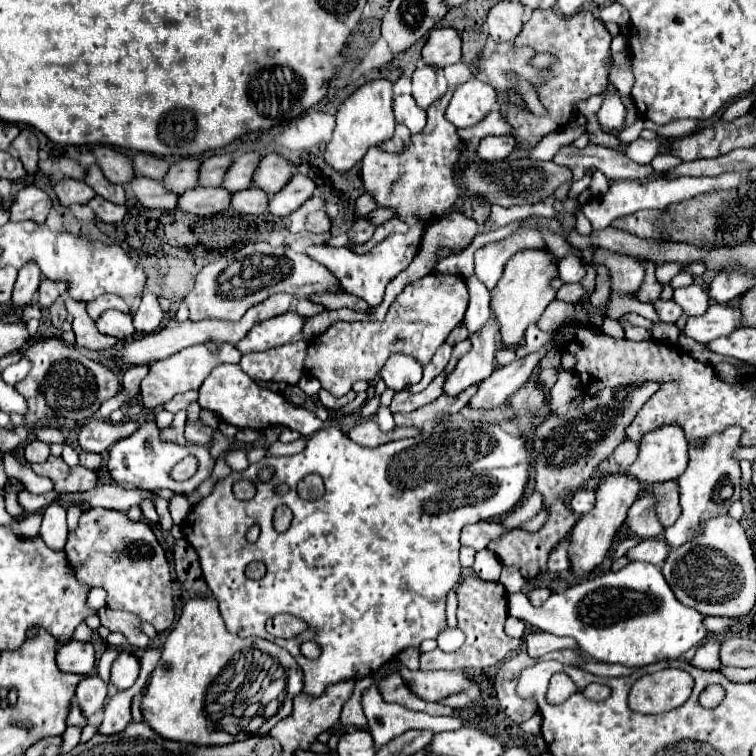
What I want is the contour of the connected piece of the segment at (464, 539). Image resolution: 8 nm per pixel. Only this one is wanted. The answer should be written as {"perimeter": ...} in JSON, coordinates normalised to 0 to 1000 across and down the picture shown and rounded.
{"perimeter":[[[634,689],[628,694],[618,694],[610,702],[610,721],[620,721],[628,729],[639,729],[644,726],[644,721],[655,713],[660,713],[663,708],[668,708],[673,700],[665,697],[657,689]]]}

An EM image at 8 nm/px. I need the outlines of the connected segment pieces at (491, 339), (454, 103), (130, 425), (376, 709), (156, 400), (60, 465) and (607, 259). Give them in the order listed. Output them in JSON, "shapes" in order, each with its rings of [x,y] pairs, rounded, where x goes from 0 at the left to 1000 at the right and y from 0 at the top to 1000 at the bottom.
{"shapes":[[[[649,419],[649,425],[634,438],[631,443],[620,446],[626,454],[626,462],[607,475],[604,485],[591,496],[586,517],[589,522],[607,522],[620,509],[634,507],[636,501],[644,501],[652,493],[652,470],[655,470],[655,454],[657,454],[657,425]]],[[[623,104],[599,120],[599,128],[589,147],[589,157],[597,160],[604,171],[626,168],[655,139],[657,139],[655,118],[644,110],[636,110],[634,104]]],[[[123,554],[115,562],[104,567],[104,591],[110,597],[123,597],[123,599],[136,599],[142,597],[149,586],[176,575],[184,567],[181,557],[168,557],[168,560],[142,560],[136,554]]],[[[512,888],[507,893],[493,893],[493,903],[488,911],[480,914],[480,922],[478,922],[478,933],[480,933],[480,943],[483,948],[488,951],[488,970],[493,972],[493,980],[499,988],[507,988],[509,983],[515,983],[517,978],[528,975],[530,970],[541,967],[541,964],[567,964],[567,967],[602,967],[604,962],[610,962],[610,951],[602,951],[602,948],[573,948],[573,946],[562,946],[562,943],[554,943],[554,940],[541,940],[525,930],[509,930],[504,917],[501,917],[501,903],[517,893],[520,888]]],[[[298,454],[298,456],[292,456],[292,467],[290,470],[282,470],[279,464],[274,464],[271,456],[255,456],[255,459],[242,462],[242,464],[221,472],[221,475],[202,478],[194,499],[187,504],[187,533],[194,541],[213,538],[224,528],[229,528],[234,520],[263,515],[266,507],[271,504],[271,499],[279,493],[279,488],[287,480],[316,480],[316,475],[319,475],[319,467],[311,462],[311,456]]],[[[65,604],[60,612],[44,618],[49,628],[70,634],[77,652],[110,652],[128,642],[128,626],[107,615],[91,618],[81,604]]],[[[787,329],[784,335],[787,348],[798,348],[806,353],[808,358],[808,382],[813,388],[843,388],[851,366],[853,366],[853,356],[848,353],[848,340],[837,340],[837,337],[821,337],[821,335],[811,335],[811,332],[800,332],[800,329]]]]}

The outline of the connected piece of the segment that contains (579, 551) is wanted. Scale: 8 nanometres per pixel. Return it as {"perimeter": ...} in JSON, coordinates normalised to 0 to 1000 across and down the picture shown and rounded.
{"perimeter":[[[806,628],[798,631],[792,644],[790,644],[790,665],[787,673],[776,681],[771,681],[761,697],[755,700],[755,721],[753,721],[753,755],[758,758],[758,763],[774,766],[779,761],[784,761],[784,755],[798,745],[800,734],[808,726],[808,718],[813,713],[813,705],[819,702],[819,697],[824,694],[832,671],[837,668],[837,663],[843,660],[848,642],[843,639],[843,634],[837,631],[827,631],[827,628]]]}

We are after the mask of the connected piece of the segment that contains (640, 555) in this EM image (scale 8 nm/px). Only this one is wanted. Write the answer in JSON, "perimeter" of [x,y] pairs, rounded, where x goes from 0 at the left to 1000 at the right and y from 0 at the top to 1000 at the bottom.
{"perimeter":[[[851,713],[829,731],[829,737],[837,742],[858,742],[864,747],[877,747],[885,729],[888,724],[877,713]]]}

